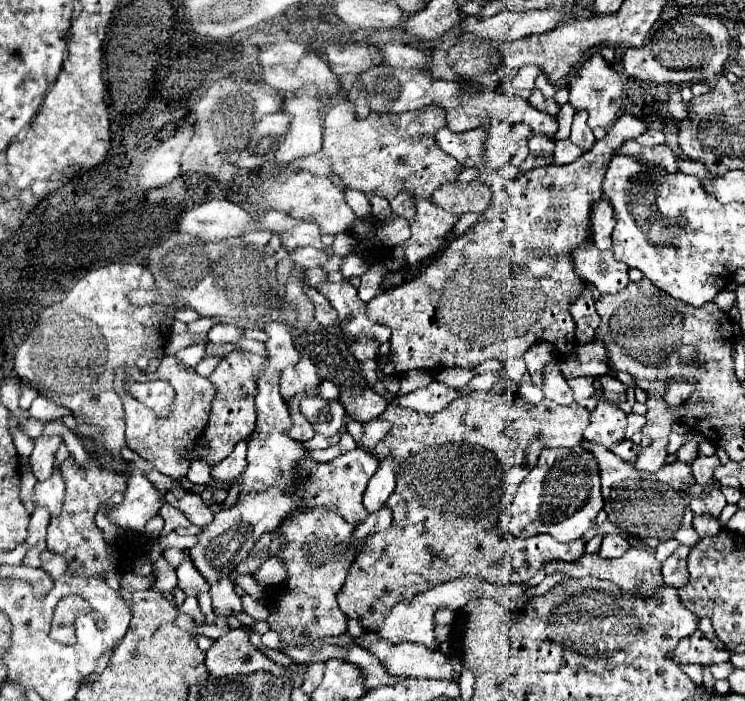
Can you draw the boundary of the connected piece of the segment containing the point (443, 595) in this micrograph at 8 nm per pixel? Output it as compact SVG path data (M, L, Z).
M463 576L459 580L451 580L451 582L445 582L437 588L431 588L429 592L425 594L419 594L417 598L413 598L411 602L399 602L391 608L391 612L387 614L383 626L377 630L377 636L383 638L383 640L389 640L391 644L403 644L403 642L419 642L419 644L425 644L429 650L437 650L439 644L435 642L435 634L433 634L433 628L435 628L435 612L439 608L447 608L447 610L453 610L457 612L459 608L463 608L471 598L473 594L475 596L487 596L489 598L489 592L491 588L495 588L493 584L487 584L479 578L469 578L469 576Z

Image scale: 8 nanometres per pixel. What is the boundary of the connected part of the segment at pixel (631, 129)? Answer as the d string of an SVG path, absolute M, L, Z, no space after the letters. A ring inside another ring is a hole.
M623 114L609 126L607 136L603 140L597 140L593 148L575 162L565 166L549 164L543 168L533 168L521 178L503 182L501 186L493 188L493 202L483 214L481 222L477 222L463 236L455 238L447 248L443 248L433 264L429 264L419 278L377 294L367 306L367 316L371 322L391 328L389 362L397 366L397 374L405 374L409 370L439 370L447 366L471 370L477 364L493 358L507 362L511 358L523 356L531 344L539 342L539 338L557 342L559 352L569 352L575 344L569 306L581 294L581 288L585 288L585 282L573 276L573 260L569 260L569 252L577 248L591 232L589 204L601 198L601 180L605 178L611 152L625 140L639 138L645 130L645 120L633 114ZM465 264L469 264L469 276L473 276L473 280L481 280L481 288L489 284L489 292L485 292L485 296L489 296L489 300L485 300L489 308L481 308L481 316L477 316L477 324L481 324L481 328L477 328L477 332L469 336L469 344L465 344L465 340L461 340L457 332L449 332L449 324L445 324L445 316L441 316L441 308L437 308L437 304L441 304L441 288L445 288L445 280L449 280L453 272L461 272Z

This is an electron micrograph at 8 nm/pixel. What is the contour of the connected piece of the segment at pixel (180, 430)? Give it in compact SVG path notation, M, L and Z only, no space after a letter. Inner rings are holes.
M165 356L157 368L155 374L145 376L149 380L165 380L173 386L175 398L171 404L171 410L167 418L157 418L151 410L147 408L137 408L137 410L125 410L127 418L127 444L131 450L135 450L141 458L149 460L161 474L169 478L183 478L189 470L185 460L181 460L181 448L189 448L189 444L203 432L207 418L209 418L209 404L213 400L213 384L197 376L193 368L185 368L175 356Z

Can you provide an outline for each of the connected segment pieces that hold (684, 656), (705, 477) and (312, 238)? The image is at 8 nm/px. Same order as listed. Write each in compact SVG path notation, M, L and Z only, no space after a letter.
M699 630L693 632L691 636L683 638L677 648L673 650L673 660L679 666L687 664L699 664L699 666L711 666L711 664L721 664L729 660L727 650L715 648L711 640L707 640Z
M699 456L693 464L691 464L691 472L695 476L695 480L699 484L707 484L713 480L713 468L719 464L719 458L713 456Z
M299 222L295 228L287 230L289 234L285 234L281 238L281 246L291 252L295 248L301 248L301 246L313 246L313 248L319 248L323 250L323 242L321 242L321 234L319 234L319 228L317 224L313 222Z

